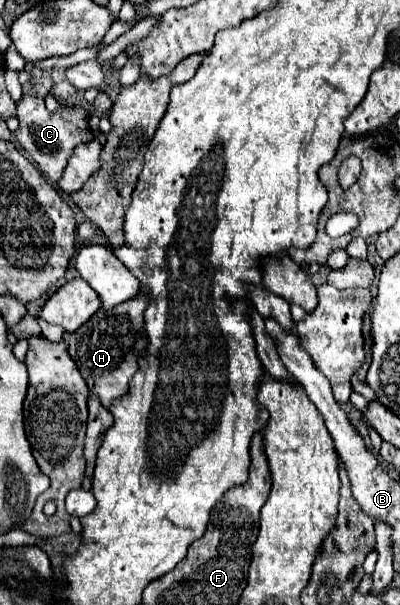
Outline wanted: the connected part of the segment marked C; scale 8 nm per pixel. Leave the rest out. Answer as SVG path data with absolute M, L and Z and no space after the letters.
M24 95L16 103L16 109L18 109L18 121L20 121L16 139L20 147L38 163L40 171L56 183L62 177L62 171L74 147L80 143L88 143L92 139L86 109L84 107L64 107L64 109L58 109L56 113L50 113L44 107L44 97L34 97L34 95Z

